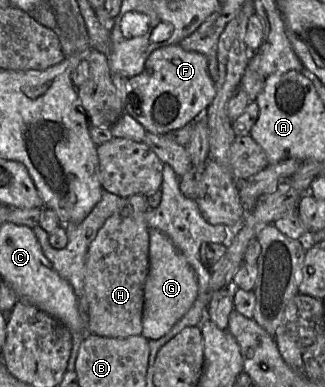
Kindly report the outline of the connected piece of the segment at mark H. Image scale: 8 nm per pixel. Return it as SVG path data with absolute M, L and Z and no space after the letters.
M141 194L132 195L126 198L126 204L109 217L104 225L100 228L96 238L91 243L88 253L86 256L85 263L85 275L84 275L84 286L85 294L87 297L88 308L87 308L87 334L92 334L100 337L107 338L128 338L132 336L138 336L142 333L142 316L144 308L144 284L149 272L149 246L150 246L150 235L149 226L146 221L146 213L149 209L149 203L147 197Z

